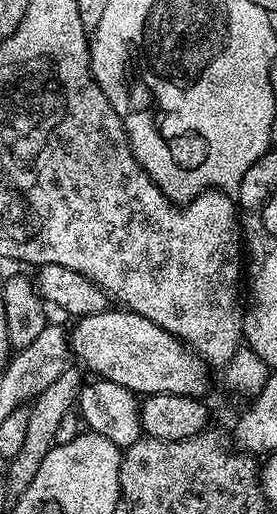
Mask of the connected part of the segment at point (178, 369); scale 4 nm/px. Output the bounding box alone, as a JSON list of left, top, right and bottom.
[70,307,209,397]

